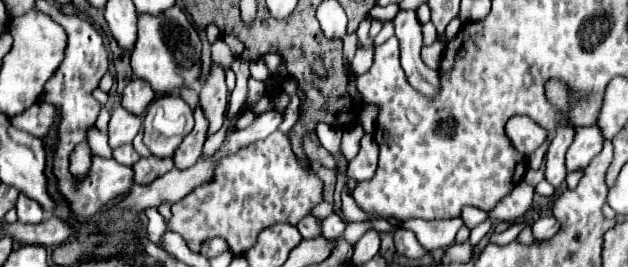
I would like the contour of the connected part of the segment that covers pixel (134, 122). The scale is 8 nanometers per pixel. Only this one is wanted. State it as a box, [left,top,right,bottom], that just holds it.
[108,107,142,149]

